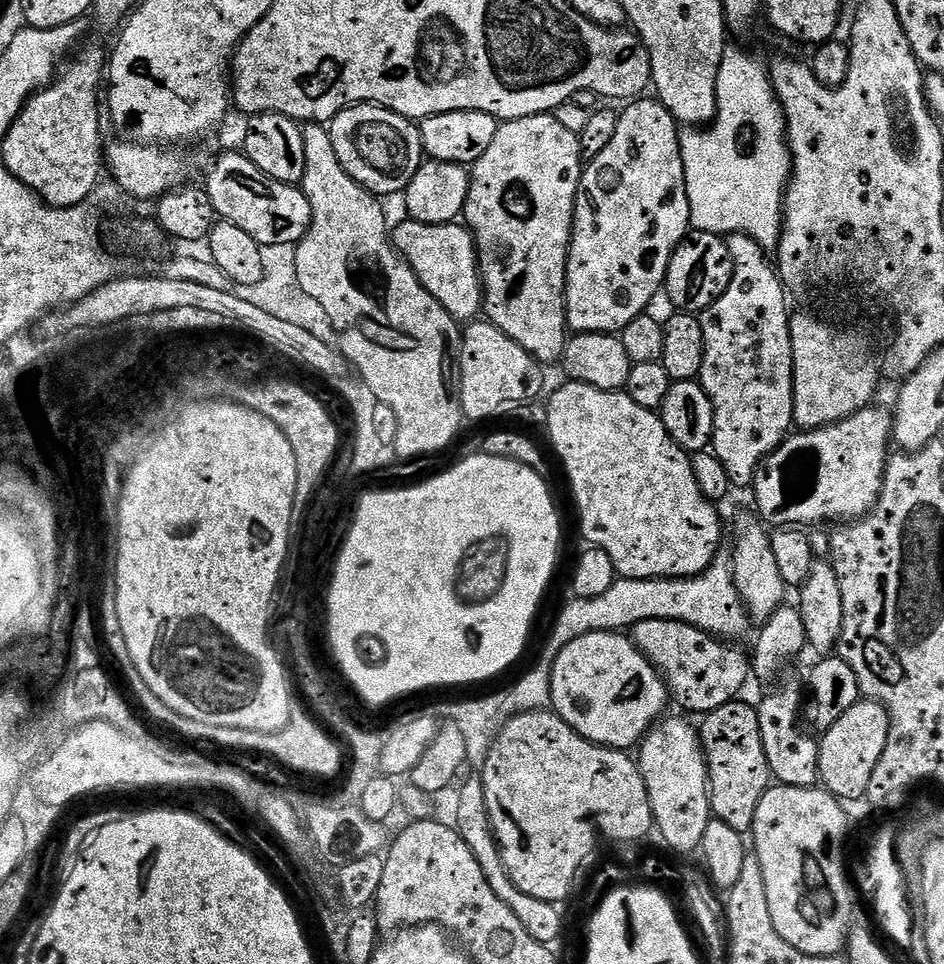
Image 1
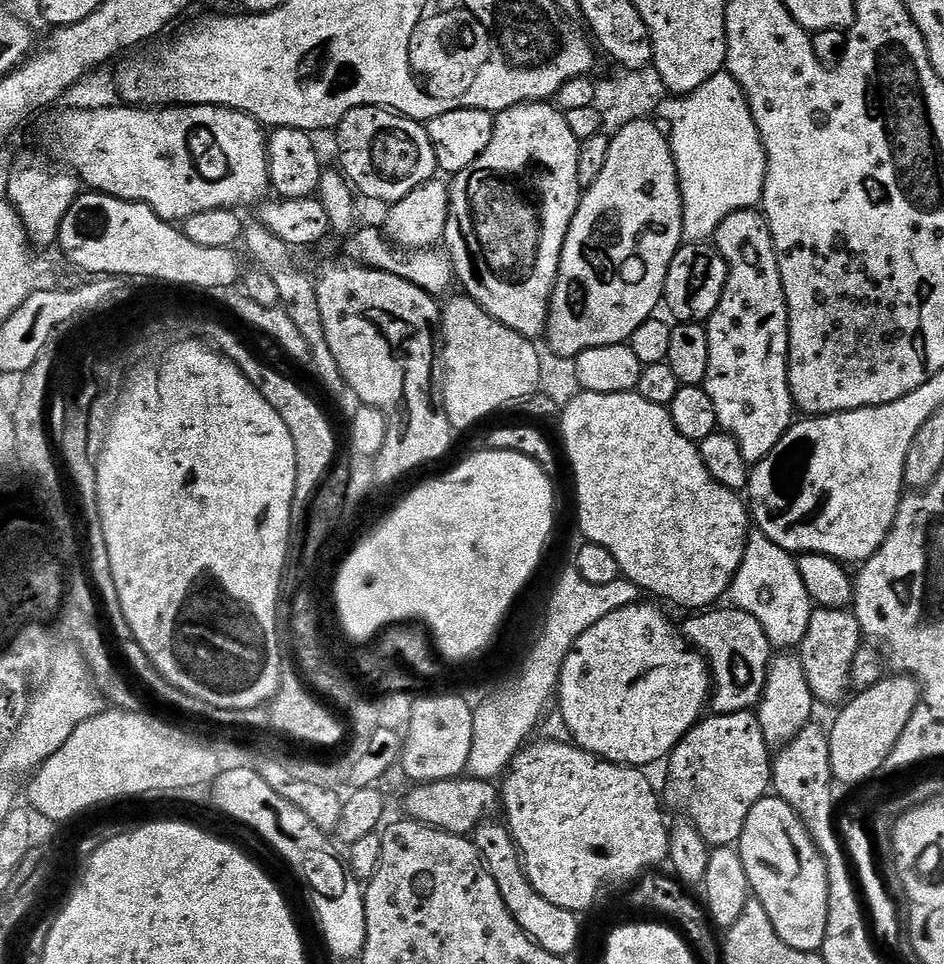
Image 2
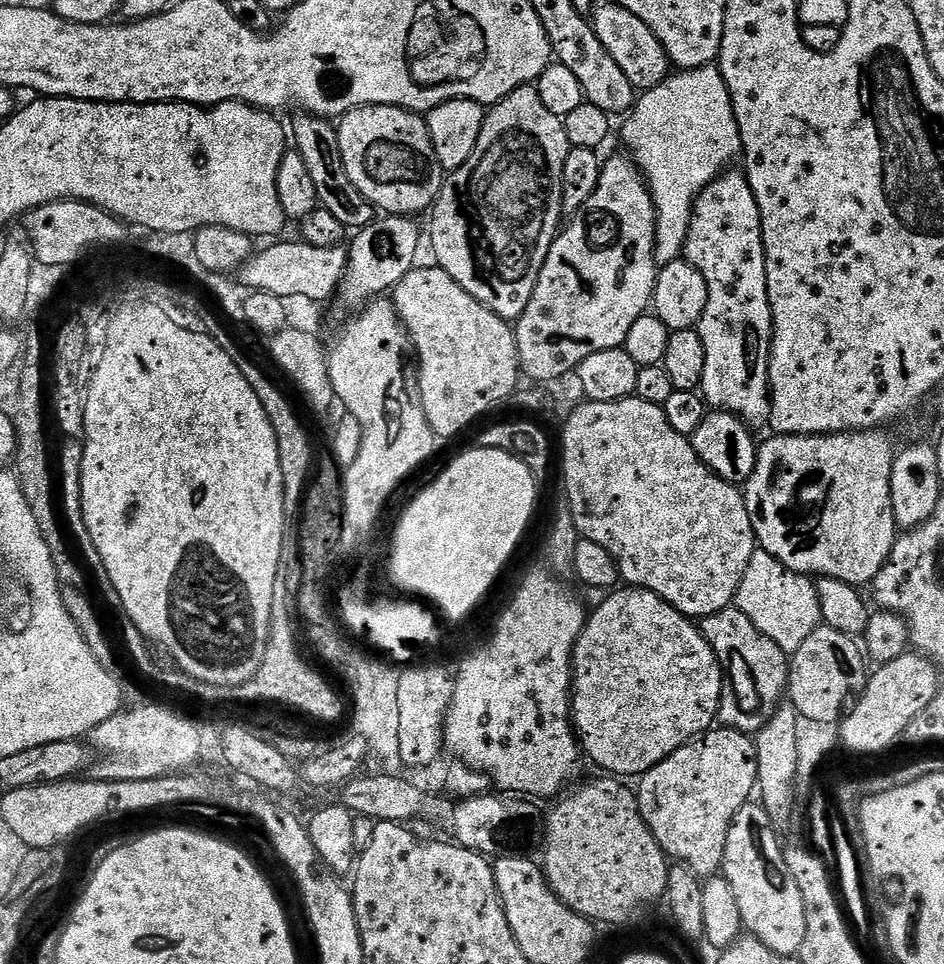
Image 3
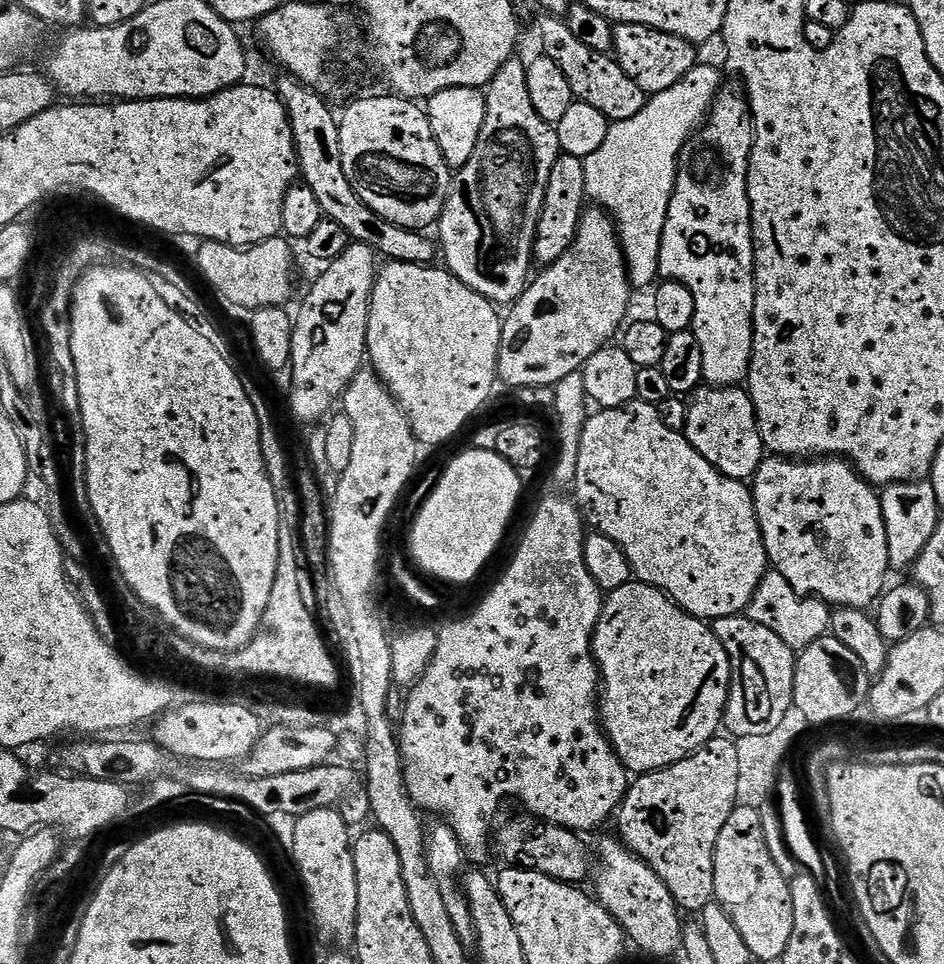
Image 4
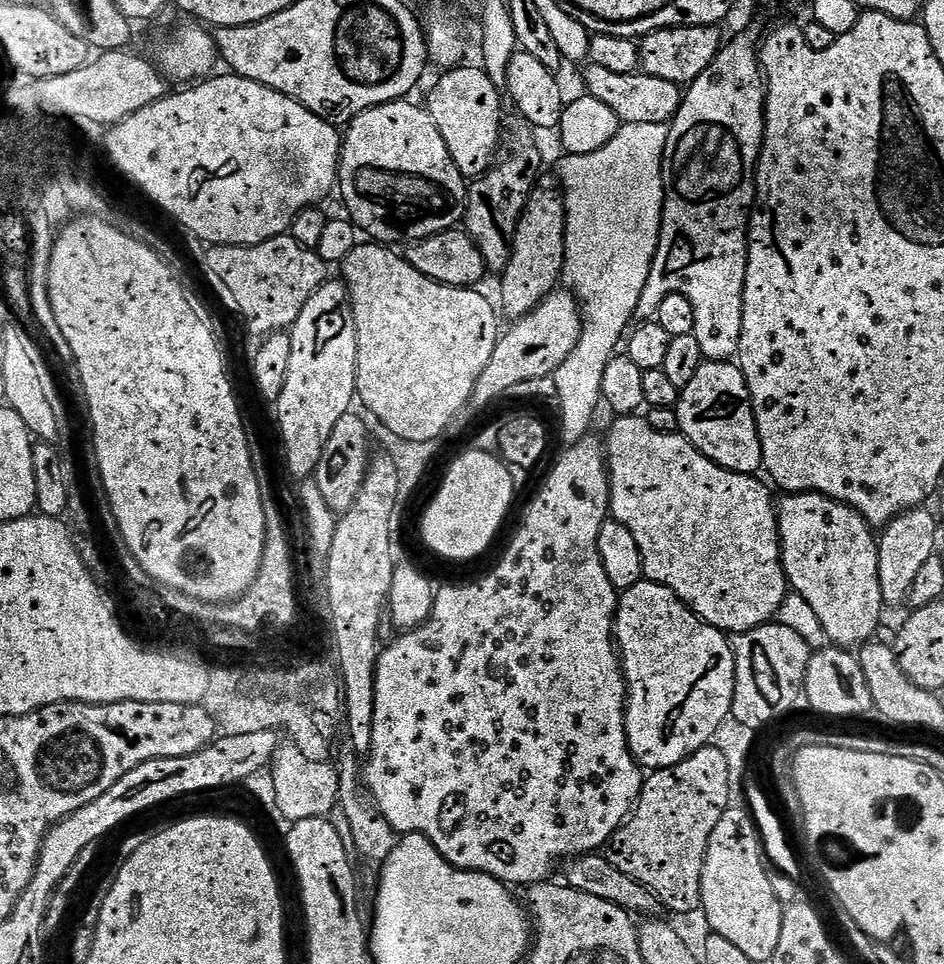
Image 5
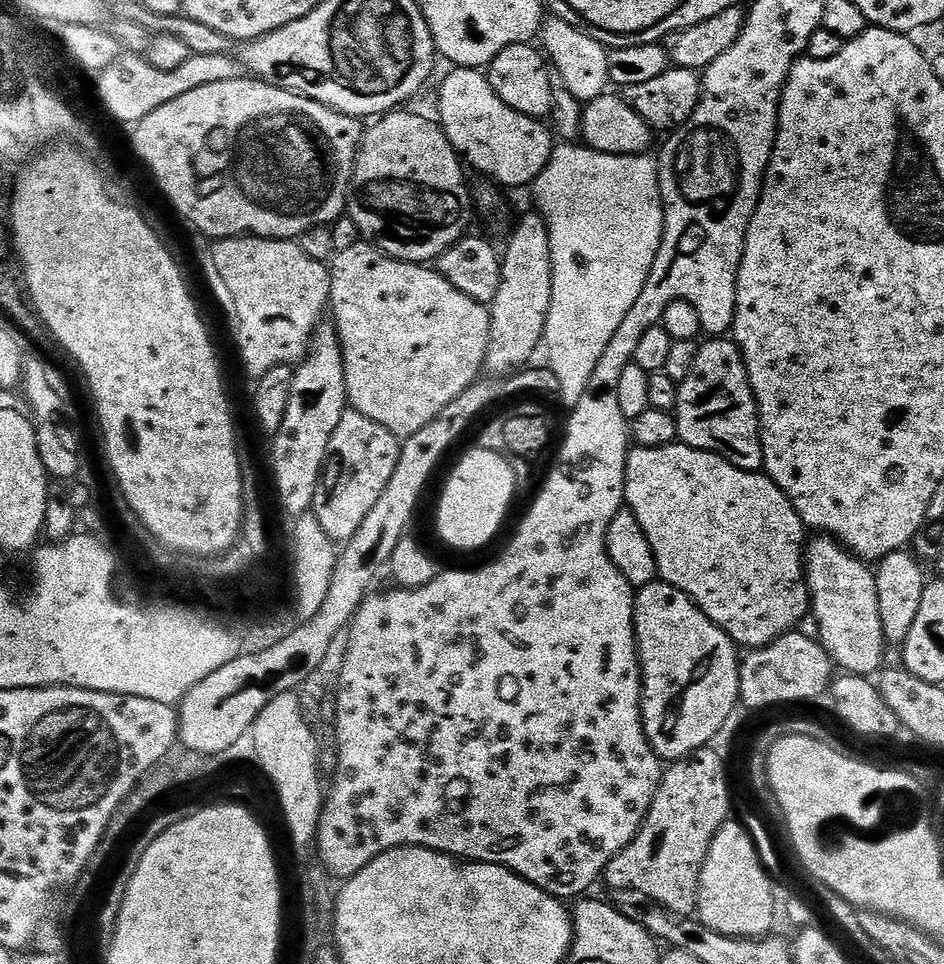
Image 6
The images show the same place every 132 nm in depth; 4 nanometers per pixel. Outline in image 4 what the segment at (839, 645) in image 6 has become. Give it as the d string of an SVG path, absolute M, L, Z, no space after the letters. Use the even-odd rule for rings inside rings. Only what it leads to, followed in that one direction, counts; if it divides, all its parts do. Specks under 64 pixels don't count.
M769 455L760 463L750 487L769 565L790 582L798 595L816 597L837 609L868 610L880 600L890 573L880 492L851 464L840 458Z

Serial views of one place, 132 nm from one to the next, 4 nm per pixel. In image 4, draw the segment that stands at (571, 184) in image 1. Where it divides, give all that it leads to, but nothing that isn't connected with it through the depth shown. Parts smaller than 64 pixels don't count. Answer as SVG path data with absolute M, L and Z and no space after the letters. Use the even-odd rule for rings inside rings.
M507 60L486 86L486 118L482 122L482 134L478 134L470 162L466 162L466 166L462 166L453 175L452 191L448 193L446 206L438 221L438 244L448 271L453 272L463 284L470 286L470 290L482 294L497 306L513 305L530 283L534 272L532 251L538 218L542 218L550 170L561 156L555 127L543 120L531 102L527 68L524 60Z

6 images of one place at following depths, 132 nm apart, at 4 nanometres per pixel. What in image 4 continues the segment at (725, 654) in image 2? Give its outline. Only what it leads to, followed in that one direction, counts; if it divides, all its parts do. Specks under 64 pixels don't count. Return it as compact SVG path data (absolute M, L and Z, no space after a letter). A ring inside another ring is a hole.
M747 614L718 618L711 621L712 633L722 642L726 654L732 663L732 686L728 690L728 704L724 707L723 727L733 732L733 737L739 738L748 735L766 735L785 717L786 710L793 706L794 670L796 669L797 653L790 646L778 638L773 631L760 626L751 620Z

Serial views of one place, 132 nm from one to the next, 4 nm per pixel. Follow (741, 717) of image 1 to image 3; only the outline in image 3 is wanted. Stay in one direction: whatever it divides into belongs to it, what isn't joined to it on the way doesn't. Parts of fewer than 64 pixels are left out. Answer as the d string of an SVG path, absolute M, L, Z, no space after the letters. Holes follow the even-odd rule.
M713 727L703 736L683 744L658 766L639 777L636 800L646 826L654 834L664 855L673 861L685 864L701 878L714 877L723 869L726 854L726 838L730 826L744 804L753 799L757 791L758 758L756 741L749 733L736 728Z

